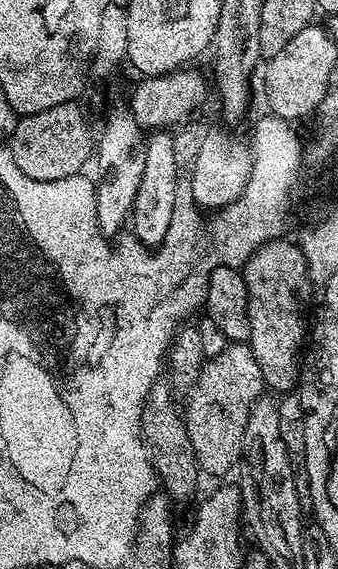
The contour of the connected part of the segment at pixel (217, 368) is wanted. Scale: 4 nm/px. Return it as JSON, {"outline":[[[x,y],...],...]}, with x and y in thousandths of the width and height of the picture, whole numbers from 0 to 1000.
{"outline":[[[678,601],[645,627],[604,633],[586,670],[550,696],[538,728],[583,817],[607,837],[663,835],[710,814],[728,733],[740,733],[751,705],[784,687],[775,649],[763,649],[763,634],[751,634],[751,620],[731,601]]]}

